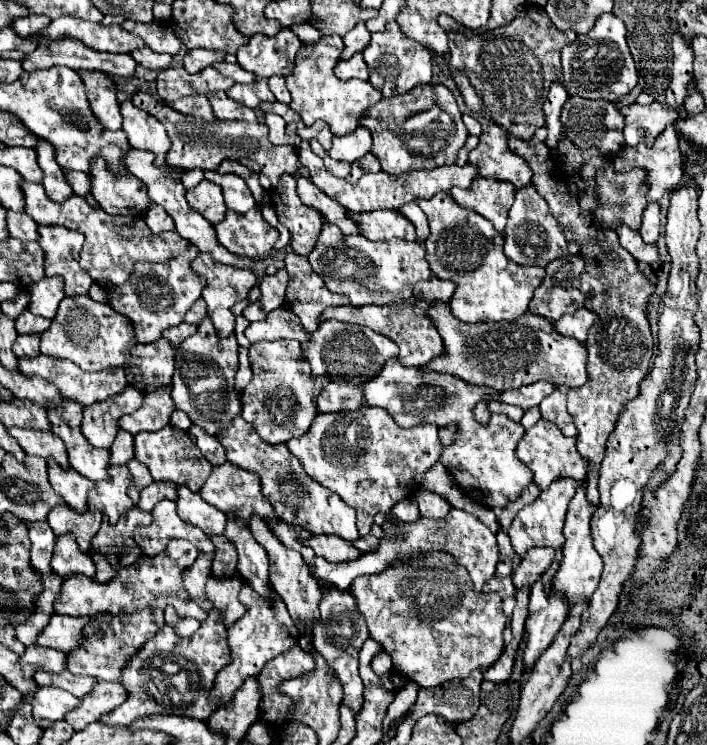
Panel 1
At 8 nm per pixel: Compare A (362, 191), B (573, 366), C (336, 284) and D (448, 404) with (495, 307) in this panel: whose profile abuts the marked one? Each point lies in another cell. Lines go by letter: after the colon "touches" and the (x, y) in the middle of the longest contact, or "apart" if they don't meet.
A: touches (433, 195)
B: touches (482, 322)
C: touches (427, 260)
D: apart

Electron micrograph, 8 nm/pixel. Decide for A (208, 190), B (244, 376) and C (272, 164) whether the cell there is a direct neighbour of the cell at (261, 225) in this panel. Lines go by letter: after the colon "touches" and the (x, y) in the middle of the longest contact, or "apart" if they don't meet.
A: touches (222, 219)
B: apart
C: apart

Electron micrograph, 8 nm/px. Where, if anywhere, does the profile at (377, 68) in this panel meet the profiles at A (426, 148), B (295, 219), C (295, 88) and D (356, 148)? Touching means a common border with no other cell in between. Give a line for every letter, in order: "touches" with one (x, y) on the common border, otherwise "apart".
A: touches (406, 91)
B: apart
C: touches (375, 88)
D: apart

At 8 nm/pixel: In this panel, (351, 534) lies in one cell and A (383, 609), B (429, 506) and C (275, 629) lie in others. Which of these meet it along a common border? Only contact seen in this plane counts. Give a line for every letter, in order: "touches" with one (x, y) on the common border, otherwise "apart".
A: apart
B: apart
C: apart

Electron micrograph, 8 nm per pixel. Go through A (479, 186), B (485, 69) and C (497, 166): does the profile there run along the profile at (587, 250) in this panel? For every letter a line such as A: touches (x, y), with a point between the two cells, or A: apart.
A: apart
B: touches (520, 138)
C: touches (521, 157)

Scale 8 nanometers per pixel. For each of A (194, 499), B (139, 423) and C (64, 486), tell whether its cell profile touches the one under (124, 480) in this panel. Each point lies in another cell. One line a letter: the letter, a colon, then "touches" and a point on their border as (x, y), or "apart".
A: apart
B: apart
C: touches (87, 496)

